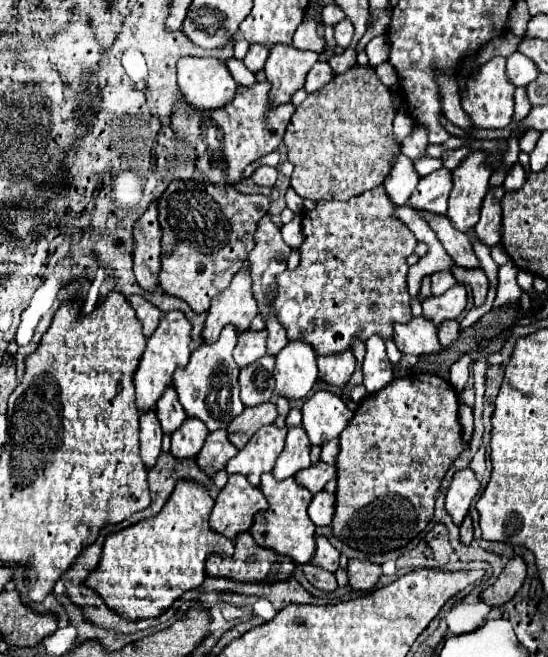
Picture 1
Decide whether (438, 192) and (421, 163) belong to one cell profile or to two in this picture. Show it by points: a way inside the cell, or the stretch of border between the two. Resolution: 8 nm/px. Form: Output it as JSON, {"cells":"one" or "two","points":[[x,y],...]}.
{"cells":"two","points":[[419,178],[424,178],[424,176],[427,176],[428,174],[431,174],[432,172],[435,172],[436,170],[439,170],[443,167]]}

